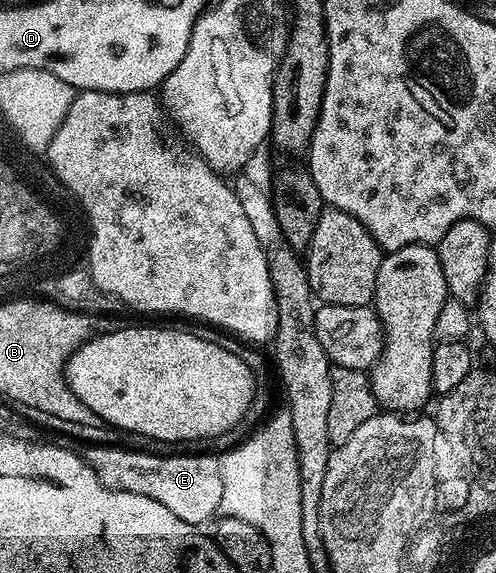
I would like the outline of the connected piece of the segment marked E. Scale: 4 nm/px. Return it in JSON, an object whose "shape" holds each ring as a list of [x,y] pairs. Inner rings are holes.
{"shape":[[[95,444],[85,449],[84,459],[105,488],[110,488],[113,492],[124,490],[132,494],[144,494],[144,498],[160,502],[160,506],[172,510],[176,518],[184,518],[184,522],[189,524],[205,525],[205,520],[213,521],[218,512],[224,484],[220,478],[217,455],[153,456],[147,452]]]}

